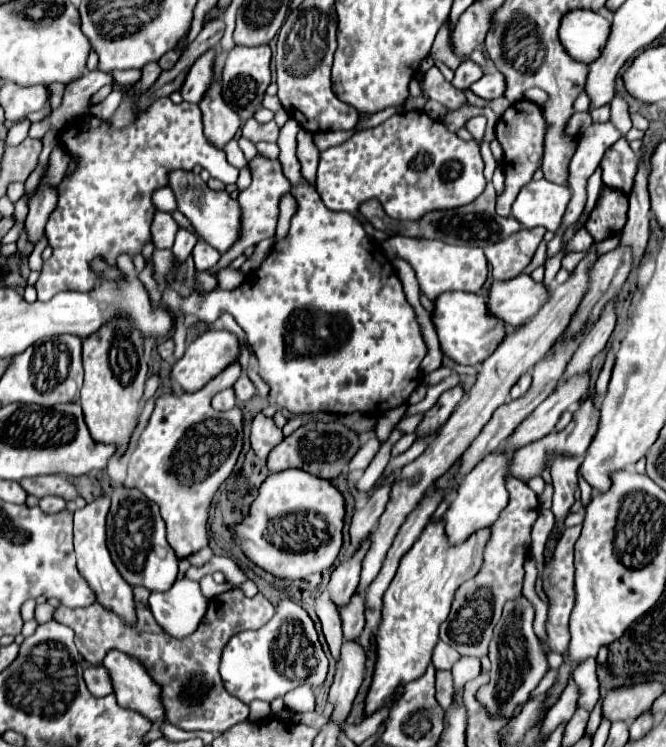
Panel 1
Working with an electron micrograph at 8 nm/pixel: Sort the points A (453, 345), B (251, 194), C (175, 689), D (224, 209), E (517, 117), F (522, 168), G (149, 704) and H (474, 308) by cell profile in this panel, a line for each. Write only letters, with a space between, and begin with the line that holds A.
A H
B
C
D
E F
G

